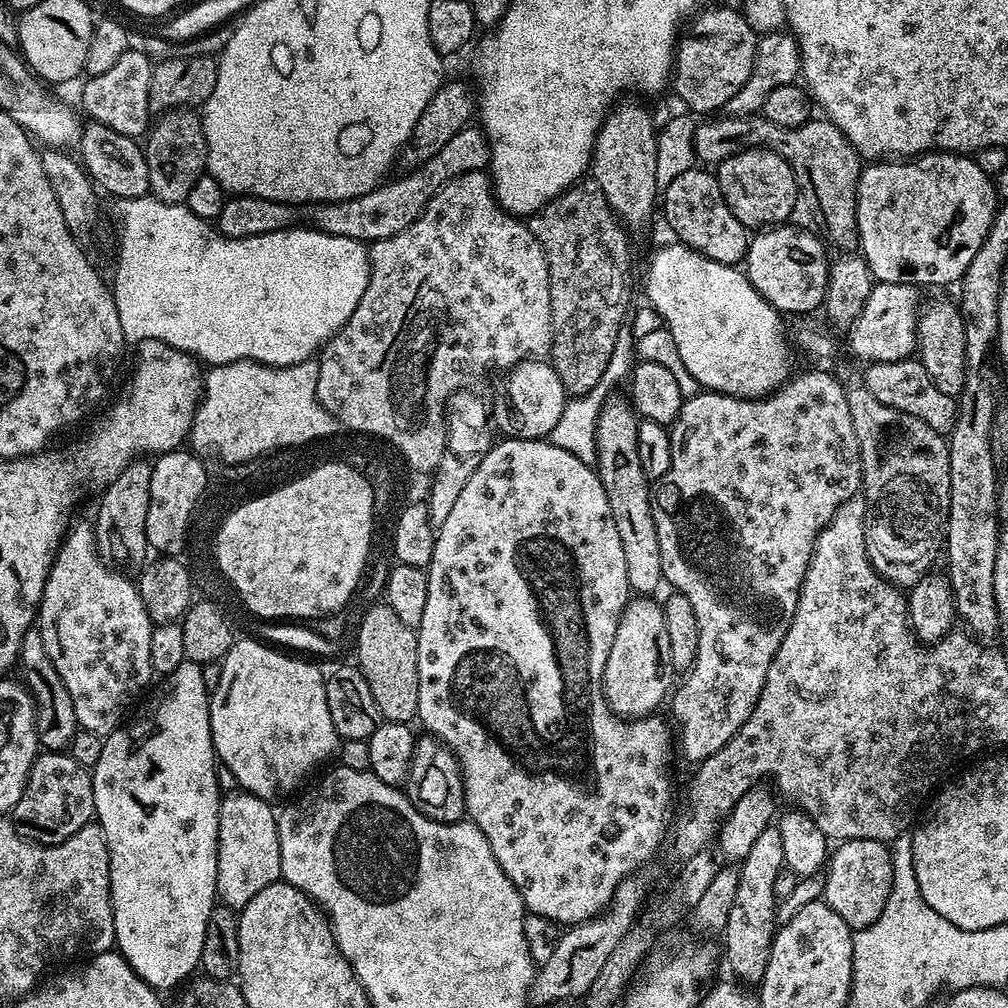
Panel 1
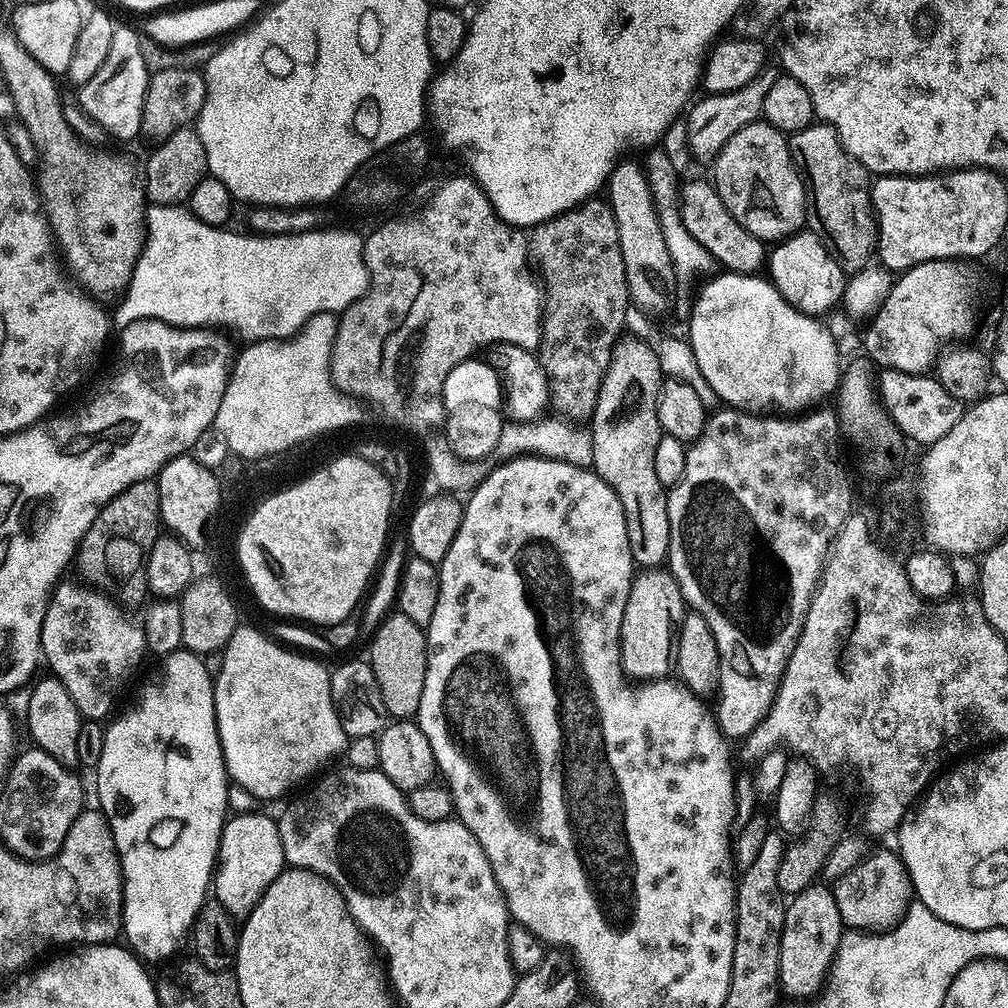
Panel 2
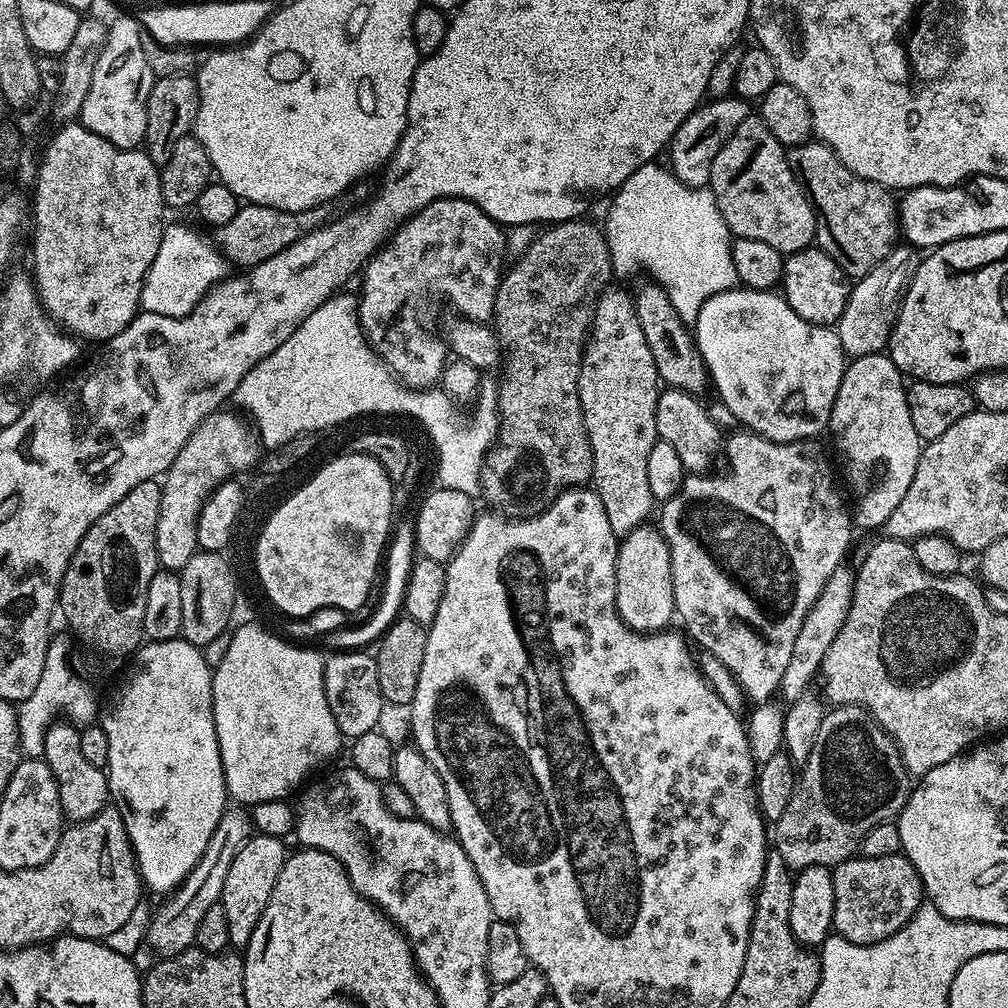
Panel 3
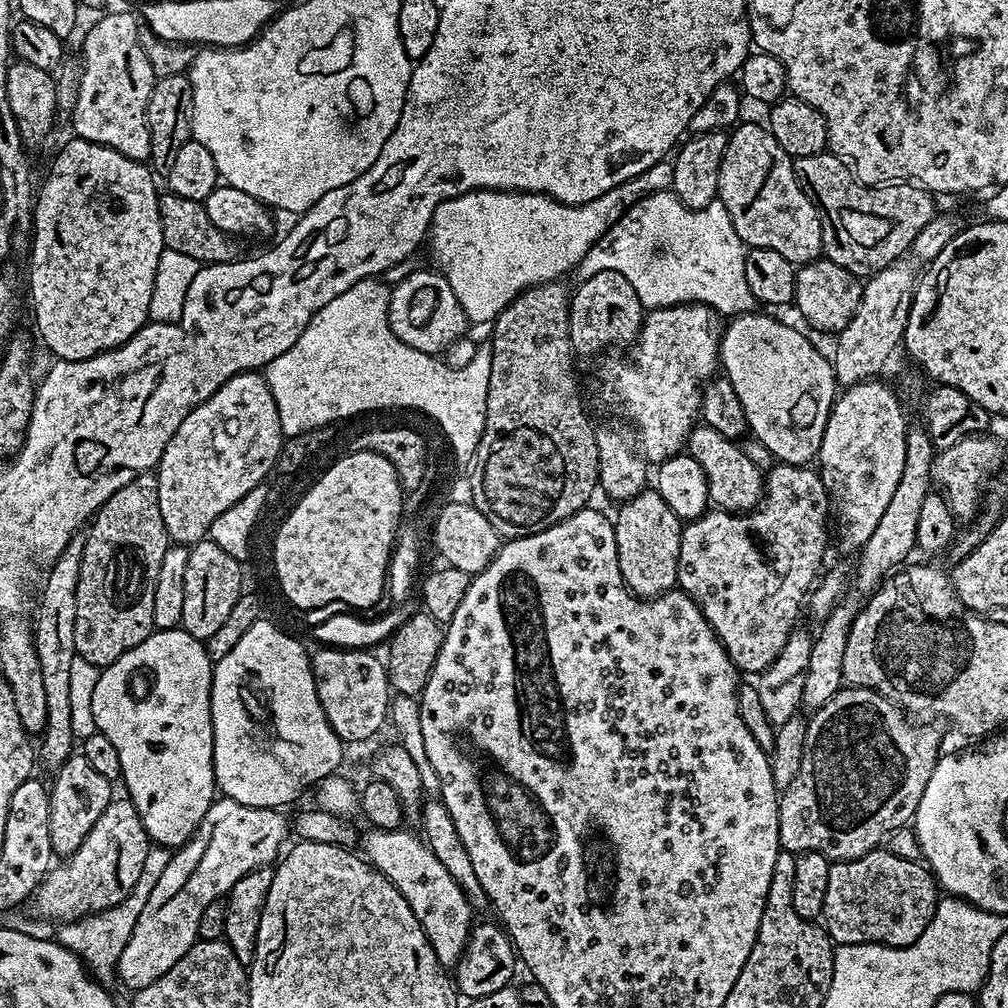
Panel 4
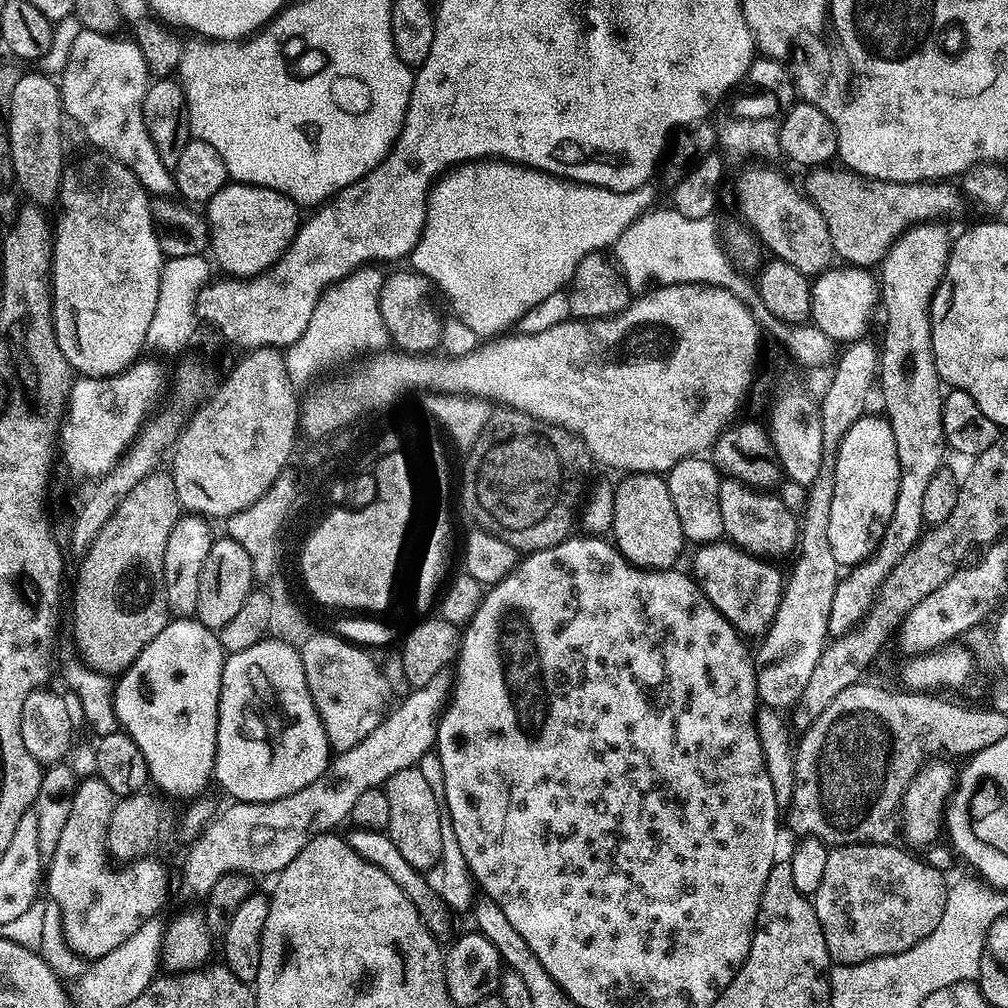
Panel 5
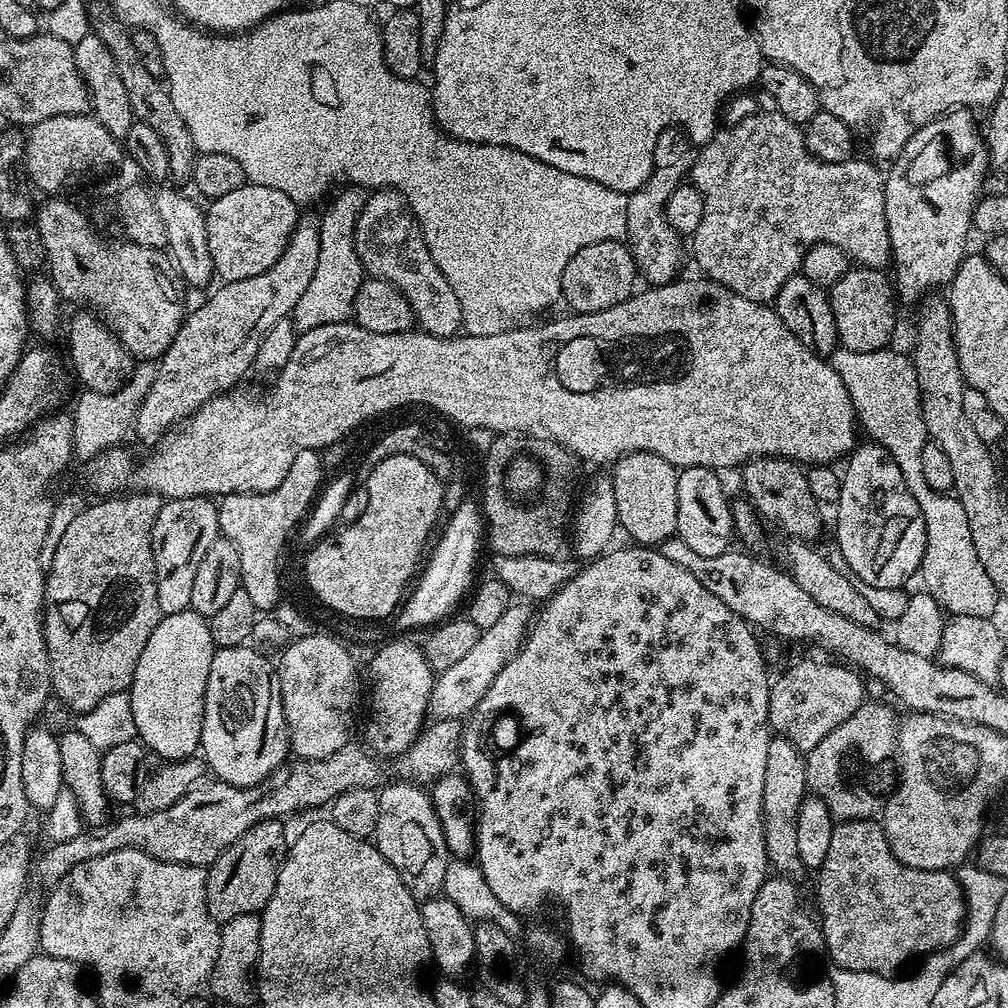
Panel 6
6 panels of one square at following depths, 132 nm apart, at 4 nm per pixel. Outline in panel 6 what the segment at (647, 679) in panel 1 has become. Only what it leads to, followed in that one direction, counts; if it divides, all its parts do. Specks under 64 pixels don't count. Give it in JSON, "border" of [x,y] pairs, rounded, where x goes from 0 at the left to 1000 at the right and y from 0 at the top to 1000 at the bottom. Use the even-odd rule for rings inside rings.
{"border":[[[622,448],[606,461],[609,498],[615,511],[613,520],[623,527],[624,537],[635,542],[653,542],[661,534],[672,531],[673,465],[661,454],[644,448]]]}

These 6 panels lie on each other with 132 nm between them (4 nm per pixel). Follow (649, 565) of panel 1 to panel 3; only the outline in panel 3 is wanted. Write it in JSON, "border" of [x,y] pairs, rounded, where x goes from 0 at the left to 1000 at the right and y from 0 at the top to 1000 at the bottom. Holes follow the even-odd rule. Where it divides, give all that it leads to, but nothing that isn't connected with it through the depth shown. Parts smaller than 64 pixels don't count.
{"border":[[[610,284],[600,286],[591,298],[587,328],[575,361],[573,387],[587,443],[586,479],[597,502],[601,502],[605,526],[612,534],[623,532],[640,519],[649,503],[641,462],[653,436],[651,404],[656,386],[651,381],[655,380],[649,351],[645,351],[641,331],[637,331],[637,319],[633,319],[628,291]]]}

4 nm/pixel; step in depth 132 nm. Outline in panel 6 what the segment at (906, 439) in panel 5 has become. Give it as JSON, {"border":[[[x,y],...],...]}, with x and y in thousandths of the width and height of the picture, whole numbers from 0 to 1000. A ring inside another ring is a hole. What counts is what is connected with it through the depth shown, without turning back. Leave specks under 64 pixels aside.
{"border":[[[949,106],[929,116],[899,140],[889,158],[884,160],[882,167],[885,168],[880,168],[877,177],[879,224],[883,232],[887,266],[889,262],[887,286],[894,299],[912,299],[915,294],[913,286],[925,288],[928,282],[939,283],[956,259],[960,230],[965,229],[964,209],[973,193],[976,174],[982,171],[980,144],[974,134],[973,124],[971,127],[964,115],[967,114],[961,108]]]}

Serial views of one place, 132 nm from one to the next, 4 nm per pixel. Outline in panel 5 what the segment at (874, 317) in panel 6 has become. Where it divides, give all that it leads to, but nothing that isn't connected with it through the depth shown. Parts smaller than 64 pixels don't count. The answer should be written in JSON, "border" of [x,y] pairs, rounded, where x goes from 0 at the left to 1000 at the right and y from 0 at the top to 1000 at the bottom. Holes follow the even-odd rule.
{"border":[[[824,264],[805,279],[806,316],[815,331],[824,337],[840,343],[846,337],[855,337],[862,332],[861,324],[865,321],[865,313],[870,313],[875,295],[871,278],[862,267],[852,264]]]}

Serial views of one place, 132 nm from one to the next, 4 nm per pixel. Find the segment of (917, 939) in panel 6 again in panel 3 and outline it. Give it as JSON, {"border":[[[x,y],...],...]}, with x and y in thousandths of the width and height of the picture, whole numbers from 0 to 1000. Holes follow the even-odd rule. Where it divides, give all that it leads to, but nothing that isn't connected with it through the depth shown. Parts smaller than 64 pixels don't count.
{"border":[[[889,846],[874,851],[848,849],[826,860],[827,911],[826,924],[848,938],[867,938],[885,930],[913,898],[919,886],[913,868],[900,849]]]}

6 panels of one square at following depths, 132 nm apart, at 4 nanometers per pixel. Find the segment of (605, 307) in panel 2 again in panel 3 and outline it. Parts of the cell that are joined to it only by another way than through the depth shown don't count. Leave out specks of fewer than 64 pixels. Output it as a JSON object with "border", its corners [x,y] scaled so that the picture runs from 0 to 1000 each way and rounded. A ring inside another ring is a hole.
{"border":[[[583,216],[558,218],[545,221],[536,229],[515,253],[516,259],[499,271],[490,311],[490,326],[499,342],[500,378],[494,381],[499,424],[477,462],[476,488],[489,505],[509,514],[533,512],[558,489],[582,481],[587,475],[587,443],[579,422],[573,375],[587,328],[591,298],[609,274],[605,248],[594,221],[586,222]]]}

